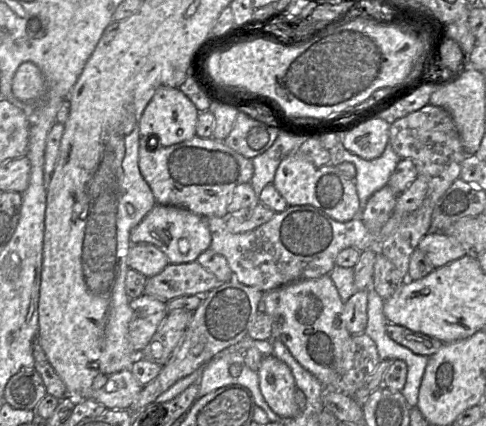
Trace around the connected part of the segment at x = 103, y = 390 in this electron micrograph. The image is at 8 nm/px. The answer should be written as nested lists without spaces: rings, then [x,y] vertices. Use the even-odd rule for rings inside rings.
[[[127,369],[109,375],[99,374],[93,382],[92,399],[106,409],[129,410],[143,386]]]

